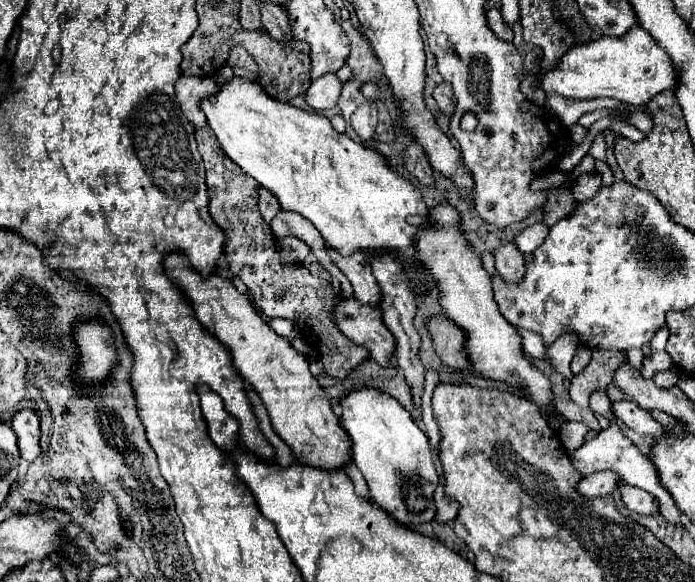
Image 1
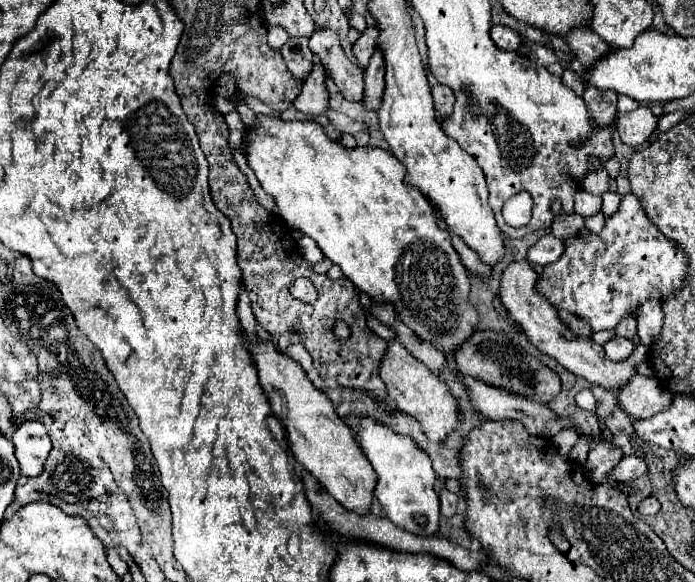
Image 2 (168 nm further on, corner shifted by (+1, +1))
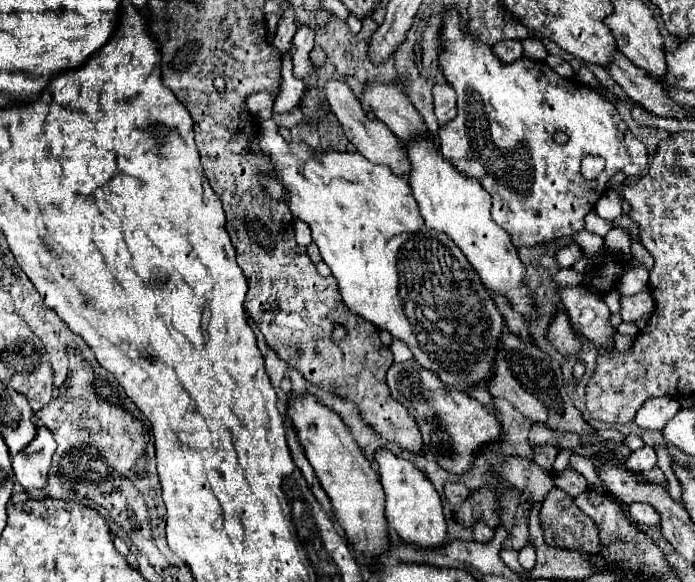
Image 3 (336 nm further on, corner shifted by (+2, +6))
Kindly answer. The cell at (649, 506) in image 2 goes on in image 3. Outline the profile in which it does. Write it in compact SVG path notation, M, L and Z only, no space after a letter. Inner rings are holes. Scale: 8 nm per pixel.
M634 502L634 504L630 504L630 514L642 526L656 526L656 524L660 524L660 514L650 504Z

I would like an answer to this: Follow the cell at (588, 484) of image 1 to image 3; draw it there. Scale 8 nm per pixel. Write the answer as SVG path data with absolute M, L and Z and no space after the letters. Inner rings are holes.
M644 446L642 450L632 452L632 456L626 460L626 466L636 472L648 472L656 466L656 452L652 446Z

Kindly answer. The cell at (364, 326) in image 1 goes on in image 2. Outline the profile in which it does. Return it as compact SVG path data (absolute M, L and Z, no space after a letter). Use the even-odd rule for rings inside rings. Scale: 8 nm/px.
M397 339L387 341L387 353L381 361L381 379L387 387L389 399L395 401L397 409L415 415L431 441L445 439L457 425L457 401L447 391L445 383L435 373L431 373L421 361L417 361Z

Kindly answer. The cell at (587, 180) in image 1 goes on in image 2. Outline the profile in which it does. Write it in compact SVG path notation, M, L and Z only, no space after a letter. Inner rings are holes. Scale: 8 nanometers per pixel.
M599 211L599 213L595 213L595 215L591 215L591 217L585 219L585 227L587 227L589 231L593 231L593 233L601 231L603 223L605 223L605 215L603 215L603 211Z

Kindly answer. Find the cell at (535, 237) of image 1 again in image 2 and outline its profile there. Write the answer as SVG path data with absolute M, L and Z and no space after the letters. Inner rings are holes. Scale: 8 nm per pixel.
M547 233L543 235L535 245L529 247L527 251L527 259L531 263L539 263L539 265L549 265L553 261L557 261L563 253L563 241L557 239L555 235Z

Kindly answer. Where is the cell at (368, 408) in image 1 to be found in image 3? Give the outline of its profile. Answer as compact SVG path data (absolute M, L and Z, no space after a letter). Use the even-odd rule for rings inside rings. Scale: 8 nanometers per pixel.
M378 450L376 460L386 492L386 518L390 528L400 536L400 540L418 544L418 548L438 548L438 544L446 544L448 530L442 514L442 502L432 482L418 468L414 468L410 460L398 458L388 450Z

